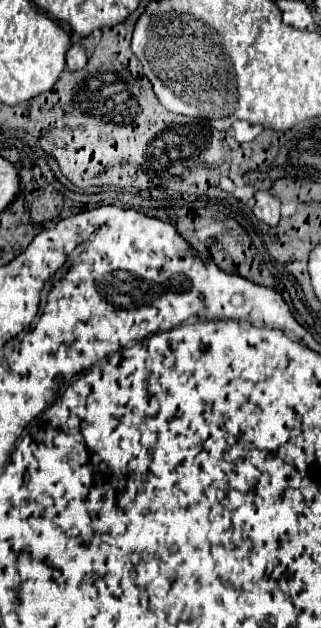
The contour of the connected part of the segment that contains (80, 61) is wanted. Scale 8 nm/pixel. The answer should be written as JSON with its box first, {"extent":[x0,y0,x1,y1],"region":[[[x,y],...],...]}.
{"extent":[67,45,87,71],"region":[[[71,45],[71,49],[67,51],[67,71],[79,71],[83,69],[87,63],[87,55],[79,45]]]}

